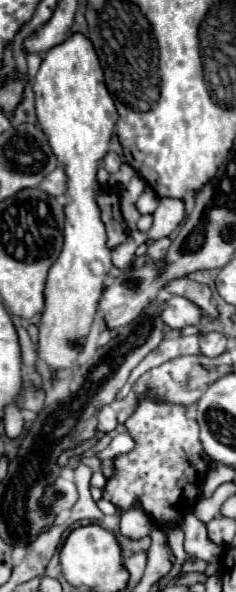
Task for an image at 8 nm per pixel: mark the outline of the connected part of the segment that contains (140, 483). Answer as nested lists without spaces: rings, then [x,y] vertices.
[[[144,400],[128,418],[126,428],[136,440],[136,448],[114,460],[118,474],[104,486],[104,498],[114,502],[122,512],[128,510],[134,500],[140,500],[144,512],[154,522],[168,528],[178,526],[192,510],[198,498],[198,486],[202,486],[202,476],[206,476],[210,466],[208,456],[204,456],[200,448],[196,420],[186,418],[184,406],[152,404],[152,400]]]

